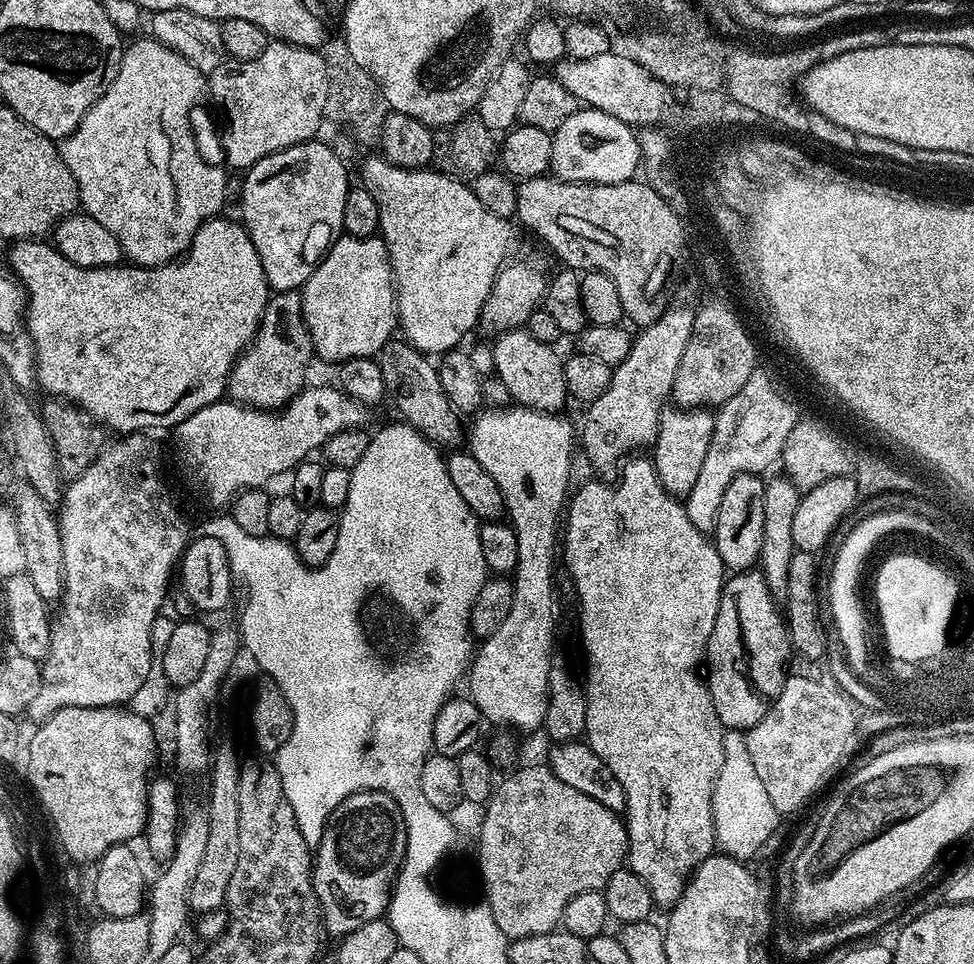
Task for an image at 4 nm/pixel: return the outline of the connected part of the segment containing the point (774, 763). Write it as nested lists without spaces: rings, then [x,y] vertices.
[[[795,674],[789,675],[782,686],[782,694],[778,694],[762,722],[747,729],[746,746],[754,761],[754,771],[762,781],[762,786],[766,786],[766,794],[770,802],[774,802],[777,813],[798,811],[831,778],[832,771],[847,754],[852,739],[857,739],[857,709],[839,688],[827,688],[824,683],[823,679],[811,680]]]

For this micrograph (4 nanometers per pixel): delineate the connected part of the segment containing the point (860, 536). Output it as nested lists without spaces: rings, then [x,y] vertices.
[[[876,512],[873,516],[868,516],[865,520],[860,520],[852,529],[848,532],[848,537],[840,544],[840,549],[836,552],[836,561],[832,564],[832,577],[828,580],[828,596],[826,592],[826,604],[832,607],[832,620],[836,623],[835,635],[842,642],[842,646],[848,645],[848,652],[852,655],[852,662],[856,665],[856,668],[863,669],[865,665],[864,654],[864,630],[861,628],[860,610],[856,606],[858,603],[858,592],[862,584],[862,577],[866,572],[866,557],[865,552],[869,552],[871,547],[877,546],[881,543],[880,539],[890,537],[889,528],[895,528],[897,526],[897,517],[887,516],[884,512]]]

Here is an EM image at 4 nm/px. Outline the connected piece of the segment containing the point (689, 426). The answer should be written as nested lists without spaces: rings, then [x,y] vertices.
[[[668,406],[660,413],[654,463],[660,484],[671,496],[687,498],[690,490],[694,490],[694,482],[706,458],[706,450],[710,450],[710,438],[714,438],[715,425],[716,417],[707,408]]]

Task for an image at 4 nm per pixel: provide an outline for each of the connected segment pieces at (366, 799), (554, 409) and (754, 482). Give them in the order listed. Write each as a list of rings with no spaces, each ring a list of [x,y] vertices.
[[[355,792],[336,807],[315,849],[312,865],[312,885],[322,909],[322,924],[327,931],[329,928],[336,938],[343,938],[358,930],[358,926],[381,919],[387,913],[392,885],[404,862],[407,841],[404,815],[385,792]]]
[[[524,328],[501,332],[491,345],[494,354],[495,375],[506,382],[517,405],[534,408],[539,412],[559,413],[564,403],[569,403],[568,387],[564,377],[564,360],[551,344],[538,342]]]
[[[739,472],[726,486],[722,506],[718,506],[716,526],[710,536],[729,573],[747,572],[755,569],[762,554],[762,498],[766,480],[755,472]]]

